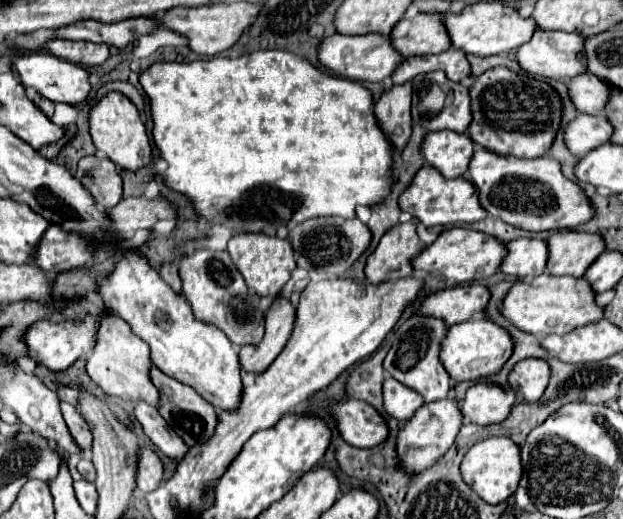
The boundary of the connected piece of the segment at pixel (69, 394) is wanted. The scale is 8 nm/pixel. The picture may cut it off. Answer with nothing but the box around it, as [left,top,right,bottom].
[58,385,78,405]

